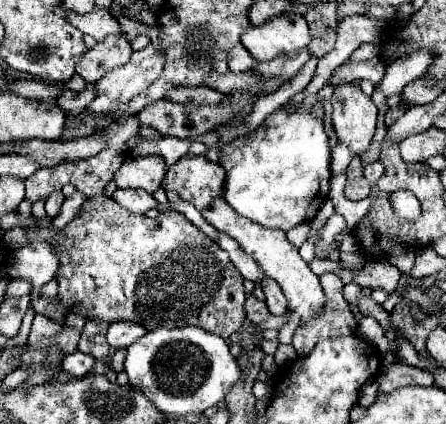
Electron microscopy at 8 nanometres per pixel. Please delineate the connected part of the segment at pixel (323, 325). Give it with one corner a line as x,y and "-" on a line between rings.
326,273
320,279
322,279
326,303
316,317
312,317
310,321
302,323
296,329
292,347
298,351
298,355
308,355
320,339
350,335
358,327
352,311
350,311
350,305
342,295
344,283
340,281
340,277

